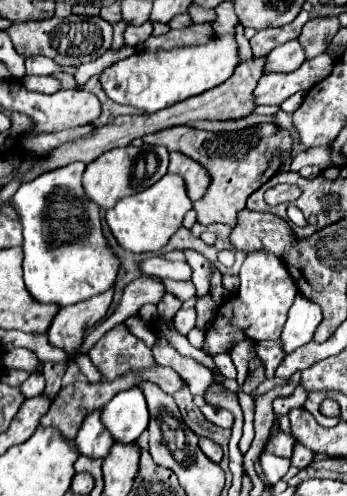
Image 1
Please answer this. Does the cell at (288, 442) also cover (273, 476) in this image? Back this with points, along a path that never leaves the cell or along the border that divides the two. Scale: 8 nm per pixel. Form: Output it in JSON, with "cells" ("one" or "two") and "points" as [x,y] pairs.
{"cells":"two","points":[[264,450],[266,452],[269,452],[270,454],[275,454],[276,456],[285,459],[290,459]]}

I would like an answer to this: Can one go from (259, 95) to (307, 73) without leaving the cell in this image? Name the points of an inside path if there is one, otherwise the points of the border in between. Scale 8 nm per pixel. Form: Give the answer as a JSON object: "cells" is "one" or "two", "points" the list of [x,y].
{"cells":"one","points":[[261,90]]}

